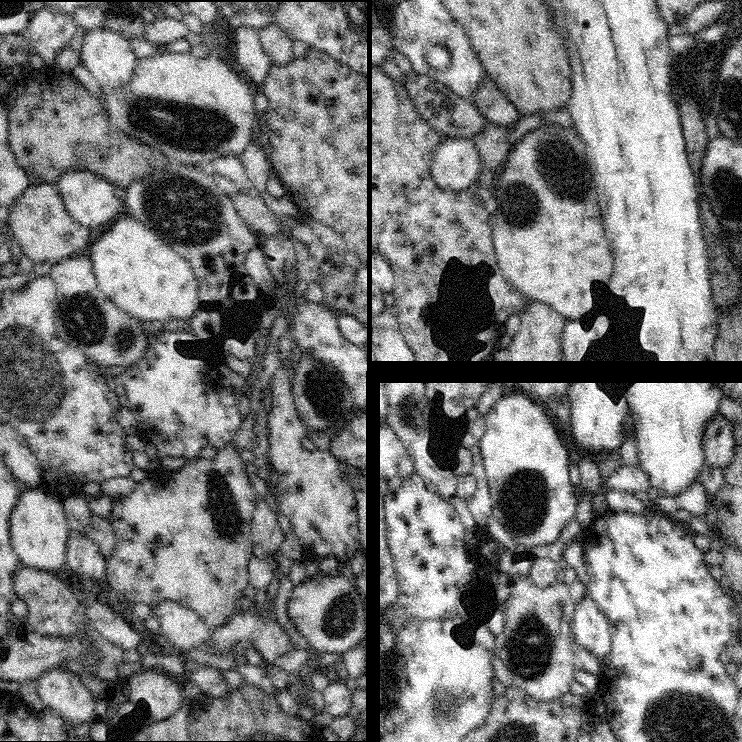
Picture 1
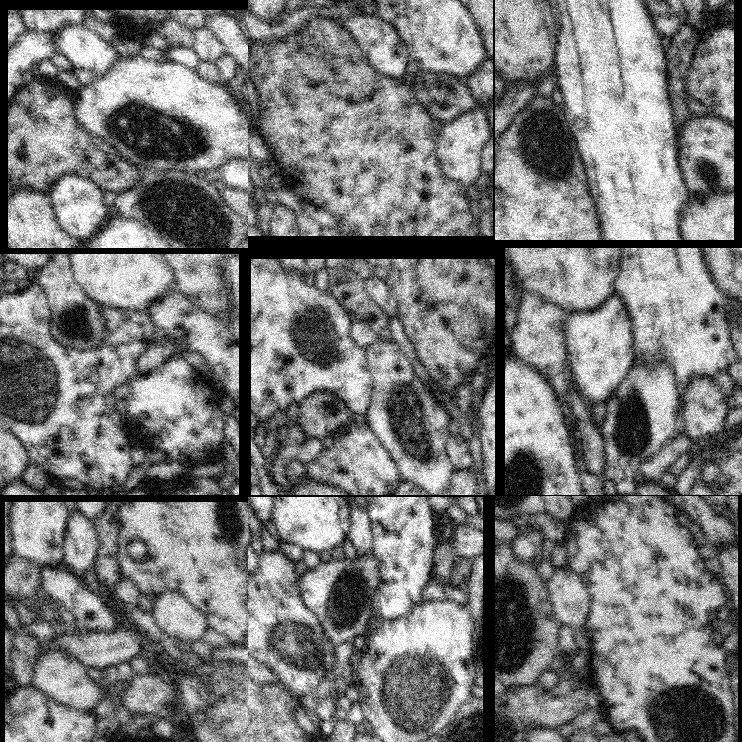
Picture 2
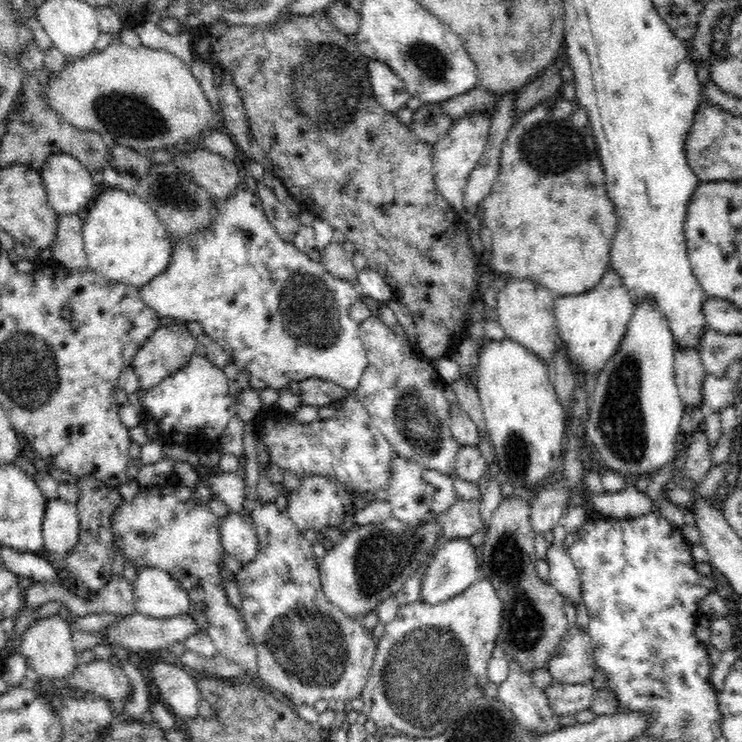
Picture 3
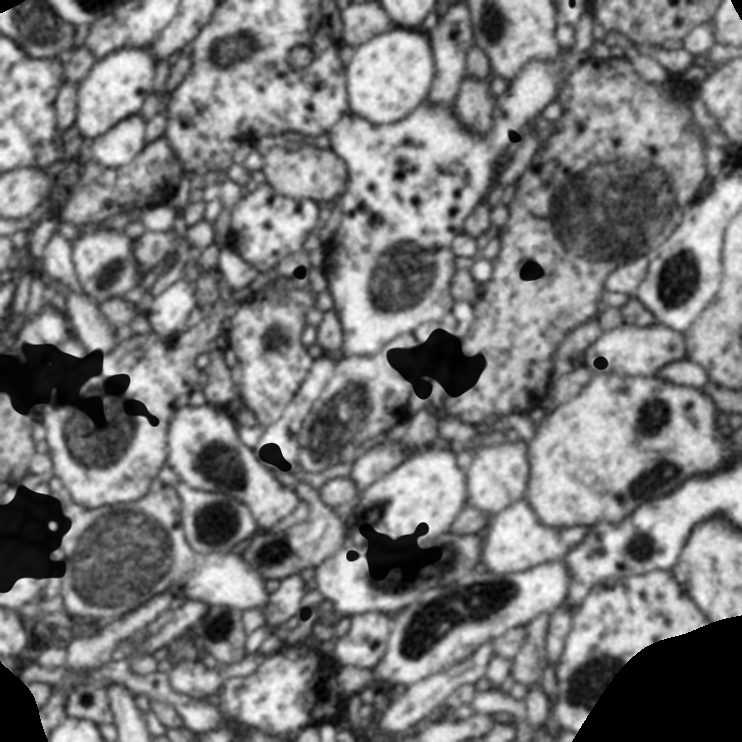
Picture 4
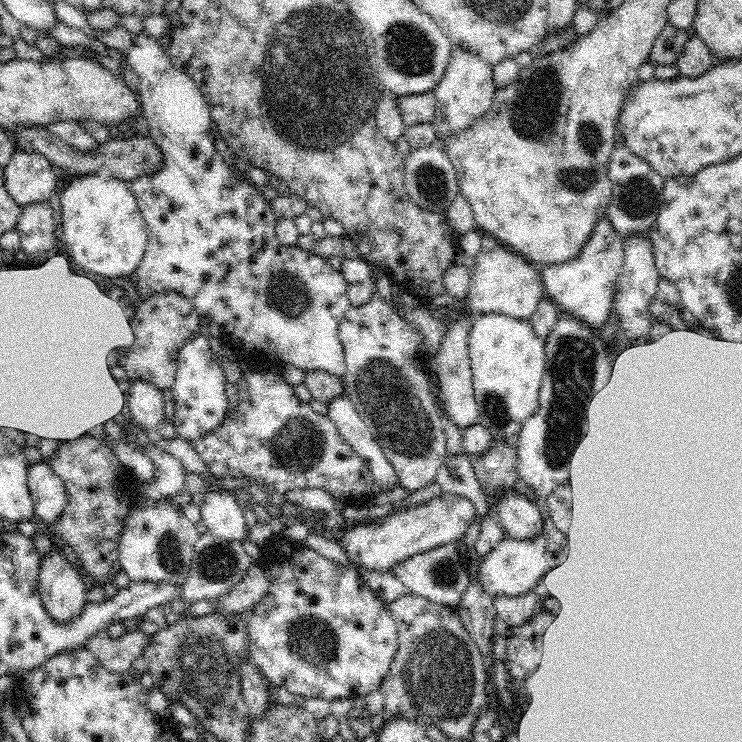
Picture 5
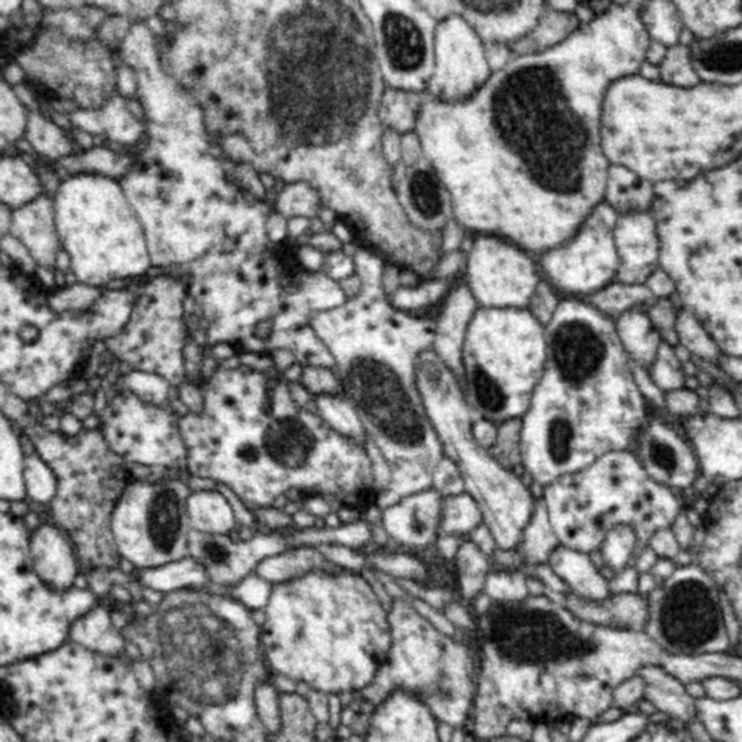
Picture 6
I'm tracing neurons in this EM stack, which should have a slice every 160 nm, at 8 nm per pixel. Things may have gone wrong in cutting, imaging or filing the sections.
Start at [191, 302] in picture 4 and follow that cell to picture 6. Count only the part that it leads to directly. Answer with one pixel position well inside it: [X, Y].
[210, 513]

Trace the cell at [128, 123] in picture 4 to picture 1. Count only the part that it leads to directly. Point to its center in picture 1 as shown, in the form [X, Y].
[83, 557]

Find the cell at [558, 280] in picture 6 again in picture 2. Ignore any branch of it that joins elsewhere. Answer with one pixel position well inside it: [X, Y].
[600, 348]

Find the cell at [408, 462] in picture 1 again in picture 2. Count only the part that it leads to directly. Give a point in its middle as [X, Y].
[358, 463]

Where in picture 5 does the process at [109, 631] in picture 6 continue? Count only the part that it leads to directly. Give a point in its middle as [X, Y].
[117, 654]

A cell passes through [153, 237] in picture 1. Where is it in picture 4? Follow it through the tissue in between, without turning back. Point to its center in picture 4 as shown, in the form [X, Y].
[388, 77]

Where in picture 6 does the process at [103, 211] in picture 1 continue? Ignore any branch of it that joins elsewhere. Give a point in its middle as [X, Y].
[13, 180]

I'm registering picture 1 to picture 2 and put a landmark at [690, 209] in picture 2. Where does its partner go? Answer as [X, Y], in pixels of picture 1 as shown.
[700, 211]

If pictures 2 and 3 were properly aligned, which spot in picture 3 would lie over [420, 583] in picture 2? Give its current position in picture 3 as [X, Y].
[436, 574]

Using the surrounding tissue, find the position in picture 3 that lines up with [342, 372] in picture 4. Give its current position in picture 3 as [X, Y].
[363, 393]

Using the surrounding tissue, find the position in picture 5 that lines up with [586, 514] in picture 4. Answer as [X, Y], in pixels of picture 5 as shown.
[590, 234]

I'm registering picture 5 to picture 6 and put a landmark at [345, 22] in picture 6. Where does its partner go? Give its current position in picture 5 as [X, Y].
[338, 24]

